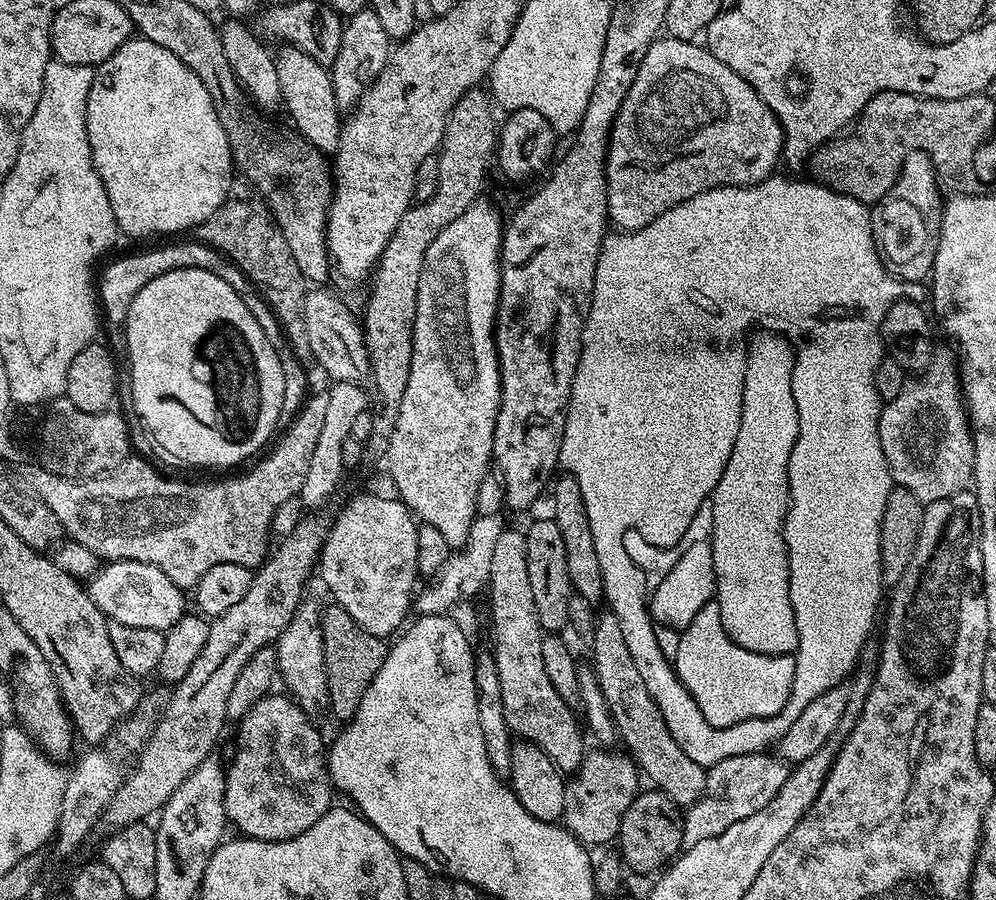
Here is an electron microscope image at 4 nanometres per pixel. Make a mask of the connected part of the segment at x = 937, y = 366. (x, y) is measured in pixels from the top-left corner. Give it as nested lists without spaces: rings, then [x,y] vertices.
[[[944,350],[937,351],[930,366],[915,378],[905,379],[898,398],[887,401],[880,410],[880,441],[882,454],[886,454],[888,472],[892,475],[893,485],[910,490],[926,506],[950,494],[965,491],[972,484],[974,470],[974,446],[972,425],[964,403],[962,381],[957,361]]]

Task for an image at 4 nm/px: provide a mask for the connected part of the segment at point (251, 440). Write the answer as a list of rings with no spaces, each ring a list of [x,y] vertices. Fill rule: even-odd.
[[[201,268],[186,270],[170,270],[170,274],[162,274],[154,278],[154,282],[146,282],[142,290],[138,290],[138,298],[130,302],[128,311],[128,364],[132,367],[132,396],[130,402],[136,407],[141,425],[149,437],[160,443],[164,452],[169,452],[176,460],[184,464],[197,464],[200,468],[228,468],[231,464],[240,464],[247,456],[255,457],[260,447],[268,440],[268,428],[277,427],[278,406],[283,400],[284,378],[282,366],[278,363],[274,346],[270,346],[270,338],[258,326],[258,318],[250,314],[246,302],[238,298],[238,293],[230,286],[230,282],[222,282],[218,274]]]

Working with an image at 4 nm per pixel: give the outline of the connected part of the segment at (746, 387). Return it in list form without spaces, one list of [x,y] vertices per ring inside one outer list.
[[[756,330],[751,333],[744,354],[742,414],[738,434],[728,454],[726,470],[710,497],[712,526],[710,539],[716,571],[716,594],[722,624],[732,640],[746,650],[764,655],[786,655],[796,651],[798,626],[790,602],[788,547],[784,541],[784,519],[790,503],[790,465],[800,433],[798,406],[792,393],[794,349],[791,340],[779,332]]]

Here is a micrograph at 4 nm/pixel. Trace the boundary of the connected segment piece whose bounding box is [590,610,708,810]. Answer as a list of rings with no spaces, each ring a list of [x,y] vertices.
[[[604,610],[592,628],[590,667],[596,673],[598,686],[608,703],[619,739],[624,739],[629,749],[624,748],[638,765],[639,771],[645,777],[648,775],[656,783],[653,785],[680,805],[681,809],[691,808],[695,800],[704,795],[707,771],[701,764],[694,762],[694,758],[688,757],[678,742],[674,742],[674,734],[670,734],[666,718],[662,718],[662,710],[658,710],[658,702],[650,698],[650,690],[646,690],[646,682],[642,682],[638,666],[634,666],[634,657],[626,646],[622,626],[618,626],[618,618],[614,618],[611,610]]]

